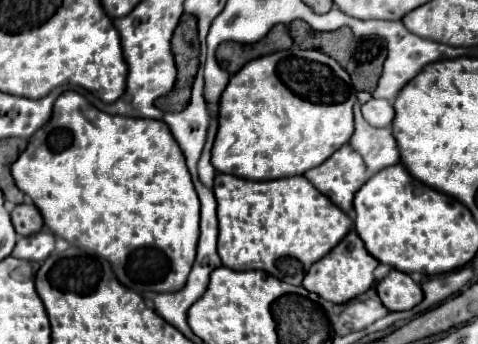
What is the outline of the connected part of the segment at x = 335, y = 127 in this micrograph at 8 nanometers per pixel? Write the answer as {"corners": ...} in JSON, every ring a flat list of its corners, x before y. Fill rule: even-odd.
{"corners":[[294,45,286,51,252,59,230,79,220,97,212,165,216,171,254,181,280,179,314,169,350,141,354,133,354,103,356,91,352,89,350,75,340,67,336,59,320,53,318,49,304,51]]}

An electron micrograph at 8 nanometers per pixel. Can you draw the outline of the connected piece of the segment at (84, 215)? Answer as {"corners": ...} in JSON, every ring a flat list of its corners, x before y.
{"corners":[[64,91,54,105,54,113,52,113,50,121,46,125,42,125,42,129,38,129,38,133,34,133,28,147,20,153,16,163,12,163,12,177,18,185,18,189,38,207,38,211,42,213,44,225,54,233,56,241,54,241,52,253,64,253,68,247,80,247,88,255,106,257,110,261,118,281,122,281,122,285,126,285,128,289,134,289,136,293,178,291,186,283,186,277,188,277,192,263,194,263,194,257,196,257,196,245,198,245,198,237,200,237,200,229,198,229,200,201,198,201,196,189,192,185,190,173,186,169,186,161,182,157,182,151,178,149,178,143,174,141,174,137,172,137,170,129,164,125,164,121,108,115,108,113,102,113,96,107,92,107,80,93]]}

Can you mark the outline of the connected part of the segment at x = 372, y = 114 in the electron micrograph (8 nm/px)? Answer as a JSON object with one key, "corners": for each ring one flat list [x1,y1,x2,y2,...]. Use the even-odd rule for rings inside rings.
{"corners":[[370,99,362,105,362,115,374,127,388,127,394,119,394,109,386,99]]}

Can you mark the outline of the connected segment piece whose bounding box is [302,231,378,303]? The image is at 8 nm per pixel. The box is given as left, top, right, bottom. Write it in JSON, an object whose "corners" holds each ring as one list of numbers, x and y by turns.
{"corners":[[350,231,326,257,316,261,310,271,304,277,304,287,308,291,318,293,322,299,330,303,346,303,362,293,366,293,374,283,374,269,378,267,378,261,364,249,362,239,356,231]]}

